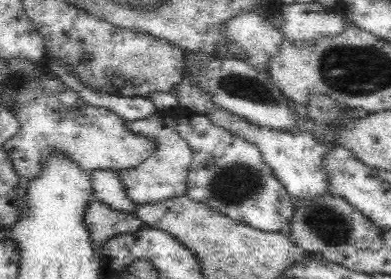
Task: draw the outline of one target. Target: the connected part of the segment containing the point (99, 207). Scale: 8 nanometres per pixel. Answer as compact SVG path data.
M93 200L84 211L84 223L95 246L95 252L102 251L102 245L116 236L141 231L146 226L133 214L111 210L106 204Z

